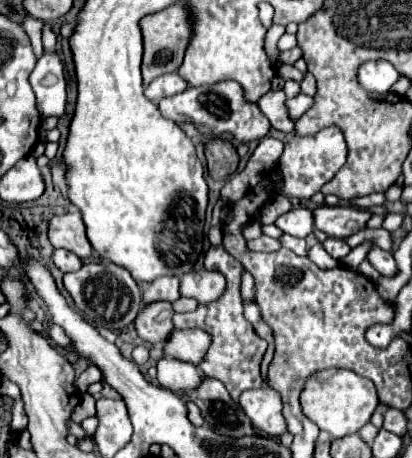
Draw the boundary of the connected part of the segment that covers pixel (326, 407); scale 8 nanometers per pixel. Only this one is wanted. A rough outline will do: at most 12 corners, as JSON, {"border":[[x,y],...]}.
{"border":[[351,370],[307,378],[303,414],[333,438],[377,408],[375,386]]}

